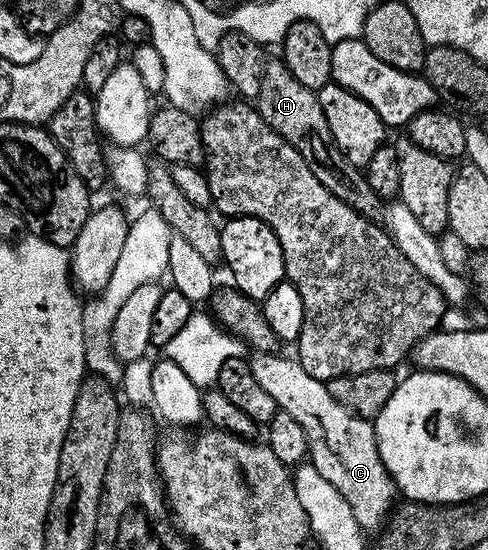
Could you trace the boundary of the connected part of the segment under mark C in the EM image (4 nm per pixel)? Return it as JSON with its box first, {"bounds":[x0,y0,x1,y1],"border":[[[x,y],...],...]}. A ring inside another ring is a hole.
{"bounds":[252,353,399,532],"border":[[[257,353],[252,357],[255,381],[275,397],[280,410],[291,413],[291,417],[303,425],[311,444],[313,467],[319,469],[320,475],[331,481],[339,493],[343,493],[343,501],[351,505],[351,513],[355,513],[355,521],[359,521],[362,532],[380,532],[399,492],[383,465],[383,457],[379,457],[373,423],[343,409],[343,405],[331,397],[328,386],[303,370],[296,358],[280,359],[282,356],[277,353]]]}

